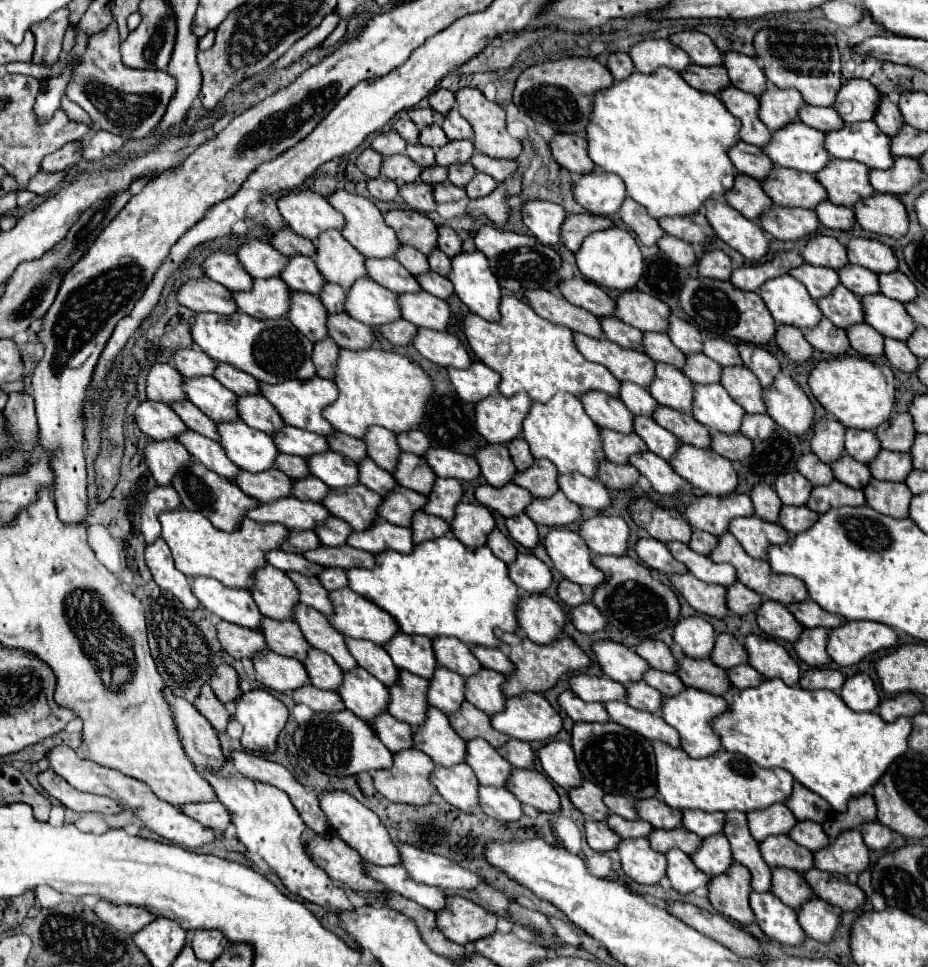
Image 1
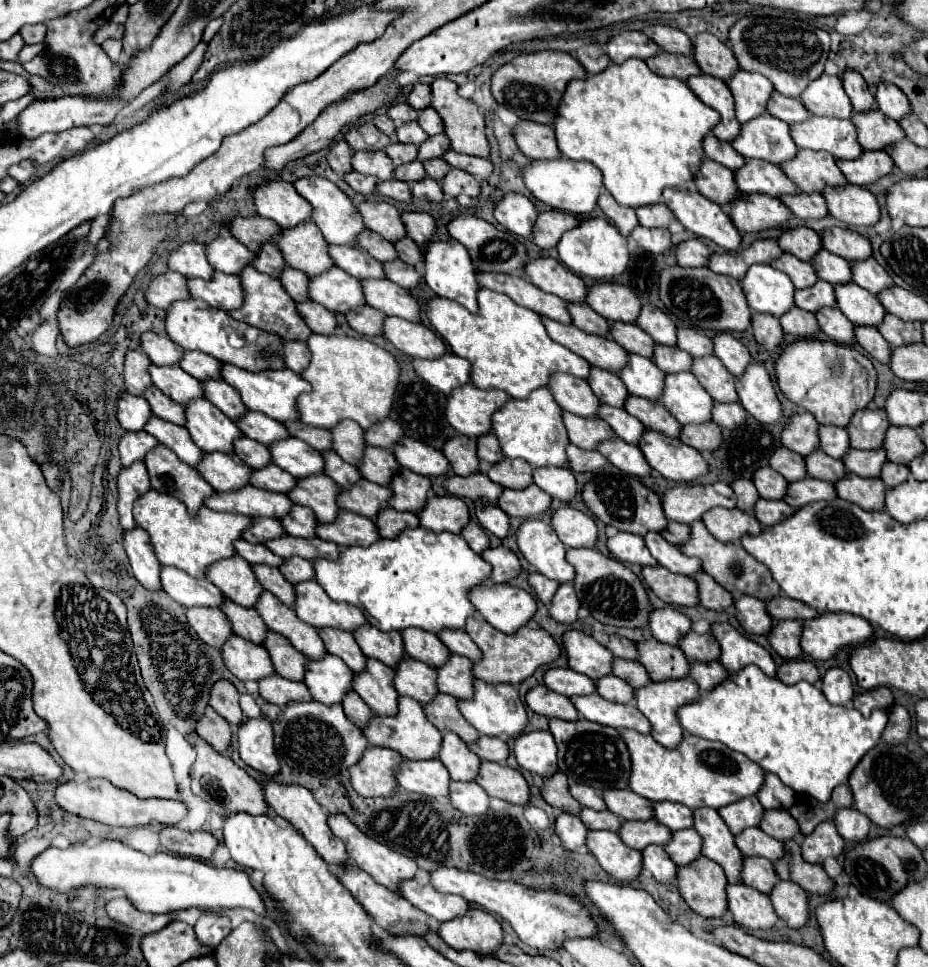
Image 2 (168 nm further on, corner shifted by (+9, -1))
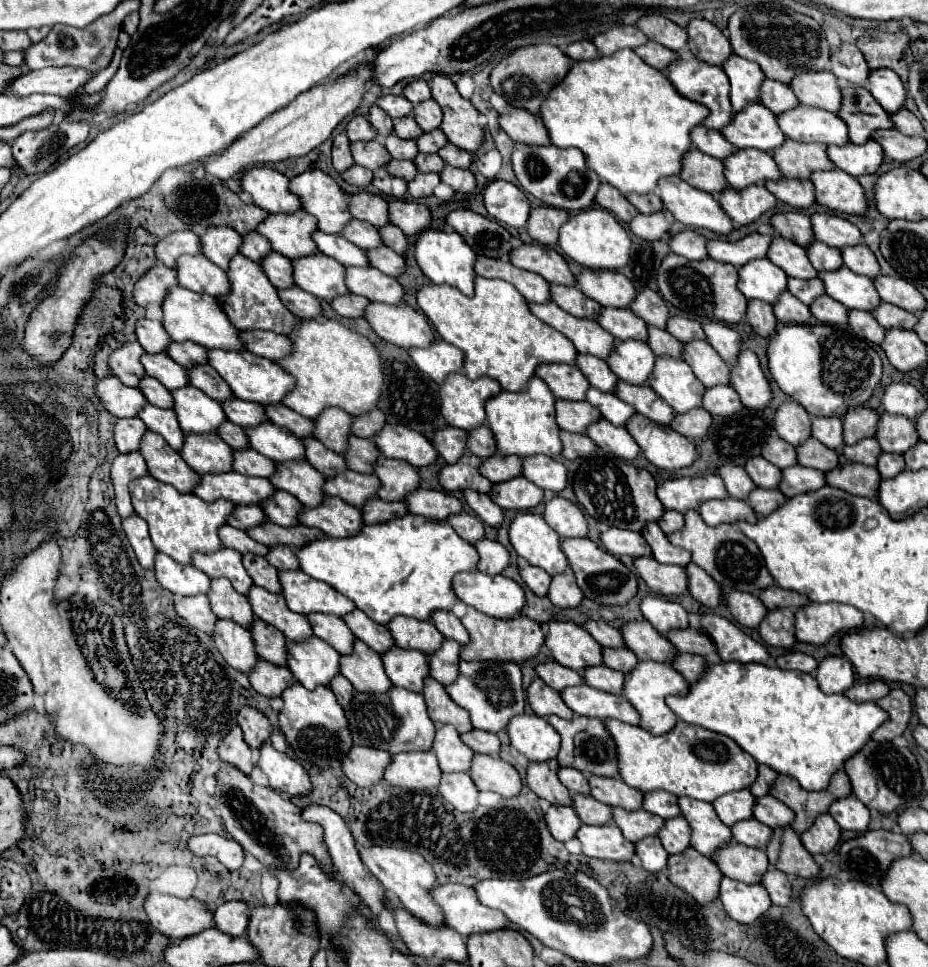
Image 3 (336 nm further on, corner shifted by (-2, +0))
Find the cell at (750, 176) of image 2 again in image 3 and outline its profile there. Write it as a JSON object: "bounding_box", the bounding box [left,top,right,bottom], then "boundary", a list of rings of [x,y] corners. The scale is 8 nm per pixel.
{"bounding_box":[723,150,781,188],"boundary":[[[737,150],[723,160],[725,180],[731,188],[745,188],[751,184],[763,184],[765,180],[779,180],[781,172],[767,152]]]}

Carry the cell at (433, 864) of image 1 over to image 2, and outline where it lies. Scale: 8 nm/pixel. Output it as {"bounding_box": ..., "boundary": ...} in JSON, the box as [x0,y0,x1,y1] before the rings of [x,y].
{"bounding_box":[428,867,596,949],"boundary":[[[440,867],[428,873],[428,883],[440,893],[460,895],[470,903],[486,907],[488,911],[500,915],[510,927],[518,933],[518,937],[536,949],[554,949],[560,947],[564,937],[592,937],[596,933],[596,925],[590,919],[588,911],[570,895],[556,891],[534,891],[526,889],[520,883],[512,881],[496,881],[486,879],[472,871],[462,871],[454,867]]]}

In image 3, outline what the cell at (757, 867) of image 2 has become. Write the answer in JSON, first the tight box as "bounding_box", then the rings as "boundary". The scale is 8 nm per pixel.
{"bounding_box":[711,840,769,884],"boundary":[[[735,840],[719,848],[719,852],[711,854],[711,860],[719,866],[723,876],[745,884],[761,882],[761,876],[769,866],[767,854],[761,848],[747,848]]]}

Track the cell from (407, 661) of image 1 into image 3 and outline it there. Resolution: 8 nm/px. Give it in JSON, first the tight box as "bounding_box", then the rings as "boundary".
{"bounding_box":[343,610,393,654],"boundary":[[[353,610],[349,612],[347,616],[343,616],[345,624],[349,626],[349,630],[359,638],[363,640],[371,650],[383,654],[385,650],[389,650],[393,646],[393,638],[391,634],[387,632],[385,626],[381,624],[375,624],[367,614],[363,614],[361,610]]]}

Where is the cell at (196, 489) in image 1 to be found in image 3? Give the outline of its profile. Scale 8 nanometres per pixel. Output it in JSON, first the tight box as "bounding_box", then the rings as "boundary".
{"bounding_box":[139,430,199,492],"boundary":[[[147,430],[139,450],[153,478],[175,486],[179,492],[193,492],[193,486],[199,482],[199,474],[195,474],[179,456],[179,452],[169,448],[159,434]]]}

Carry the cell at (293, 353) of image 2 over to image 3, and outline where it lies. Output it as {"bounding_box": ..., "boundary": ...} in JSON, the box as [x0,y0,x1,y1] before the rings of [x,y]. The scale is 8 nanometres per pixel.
{"bounding_box":[239,330,291,360],"boundary":[[[241,330],[239,336],[243,336],[243,346],[247,352],[269,358],[269,360],[281,360],[291,352],[291,340],[287,336],[265,332],[265,330]]]}

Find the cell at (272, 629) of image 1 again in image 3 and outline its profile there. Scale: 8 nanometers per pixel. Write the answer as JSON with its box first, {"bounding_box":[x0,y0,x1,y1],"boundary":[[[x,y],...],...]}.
{"bounding_box":[207,578,255,628],"boundary":[[[213,578],[207,598],[209,598],[211,610],[215,612],[217,618],[229,618],[229,620],[241,624],[243,628],[249,628],[249,624],[255,618],[247,596],[235,592],[235,588],[231,586],[231,582],[227,578]]]}

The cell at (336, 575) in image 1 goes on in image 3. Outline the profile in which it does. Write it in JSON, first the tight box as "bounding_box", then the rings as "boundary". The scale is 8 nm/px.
{"bounding_box":[267,544,299,570],"boundary":[[[277,544],[277,546],[269,546],[267,552],[267,562],[273,564],[277,570],[299,570],[299,562],[297,556],[293,552],[293,548]]]}

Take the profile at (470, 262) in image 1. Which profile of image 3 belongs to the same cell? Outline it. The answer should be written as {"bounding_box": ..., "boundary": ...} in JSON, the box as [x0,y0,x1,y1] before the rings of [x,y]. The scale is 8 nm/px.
{"bounding_box":[415,228,475,296],"boundary":[[[427,228],[425,232],[421,232],[417,236],[417,242],[415,242],[415,260],[417,260],[419,268],[423,270],[423,274],[431,282],[455,286],[455,288],[459,288],[467,296],[473,294],[475,252],[463,240],[463,236],[459,236],[457,232],[451,232],[451,230],[435,230],[435,228]]]}

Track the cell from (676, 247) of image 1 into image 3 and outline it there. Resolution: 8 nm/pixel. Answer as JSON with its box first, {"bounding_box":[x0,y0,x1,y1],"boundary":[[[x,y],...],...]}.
{"bounding_box":[629,210,675,240],"boundary":[[[661,210],[653,214],[637,214],[635,220],[629,222],[629,230],[643,240],[659,240],[669,232],[669,226],[675,222],[671,212]]]}

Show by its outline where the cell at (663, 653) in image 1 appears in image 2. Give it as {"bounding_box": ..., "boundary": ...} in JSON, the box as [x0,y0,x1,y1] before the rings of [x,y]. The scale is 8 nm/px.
{"bounding_box":[608,635,638,661],"boundary":[[[610,635],[610,643],[608,649],[620,657],[620,659],[630,659],[630,661],[638,661],[638,645],[626,637],[618,637],[618,635]]]}

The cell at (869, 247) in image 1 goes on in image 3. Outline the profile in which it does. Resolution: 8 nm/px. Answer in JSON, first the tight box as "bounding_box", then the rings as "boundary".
{"bounding_box":[811,214,863,248],"boundary":[[[813,214],[811,226],[815,240],[829,244],[833,248],[843,248],[863,242],[861,232],[849,220],[839,218],[835,214]]]}

